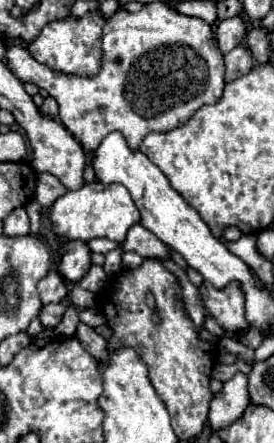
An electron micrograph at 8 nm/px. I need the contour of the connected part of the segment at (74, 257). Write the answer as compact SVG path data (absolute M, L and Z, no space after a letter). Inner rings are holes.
M66 241L62 245L62 259L60 259L60 269L58 273L72 281L78 283L84 273L88 273L90 269L90 249L84 241Z

